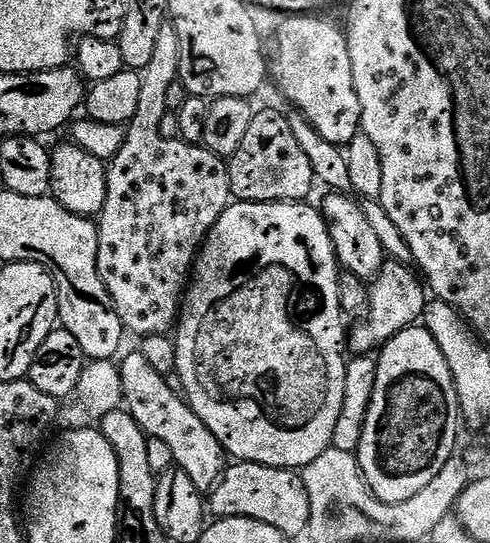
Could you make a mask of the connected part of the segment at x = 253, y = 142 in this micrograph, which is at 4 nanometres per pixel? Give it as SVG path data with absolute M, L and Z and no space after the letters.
M257 110L246 138L227 165L233 196L245 203L299 203L309 198L314 186L310 160L298 145L283 110Z

